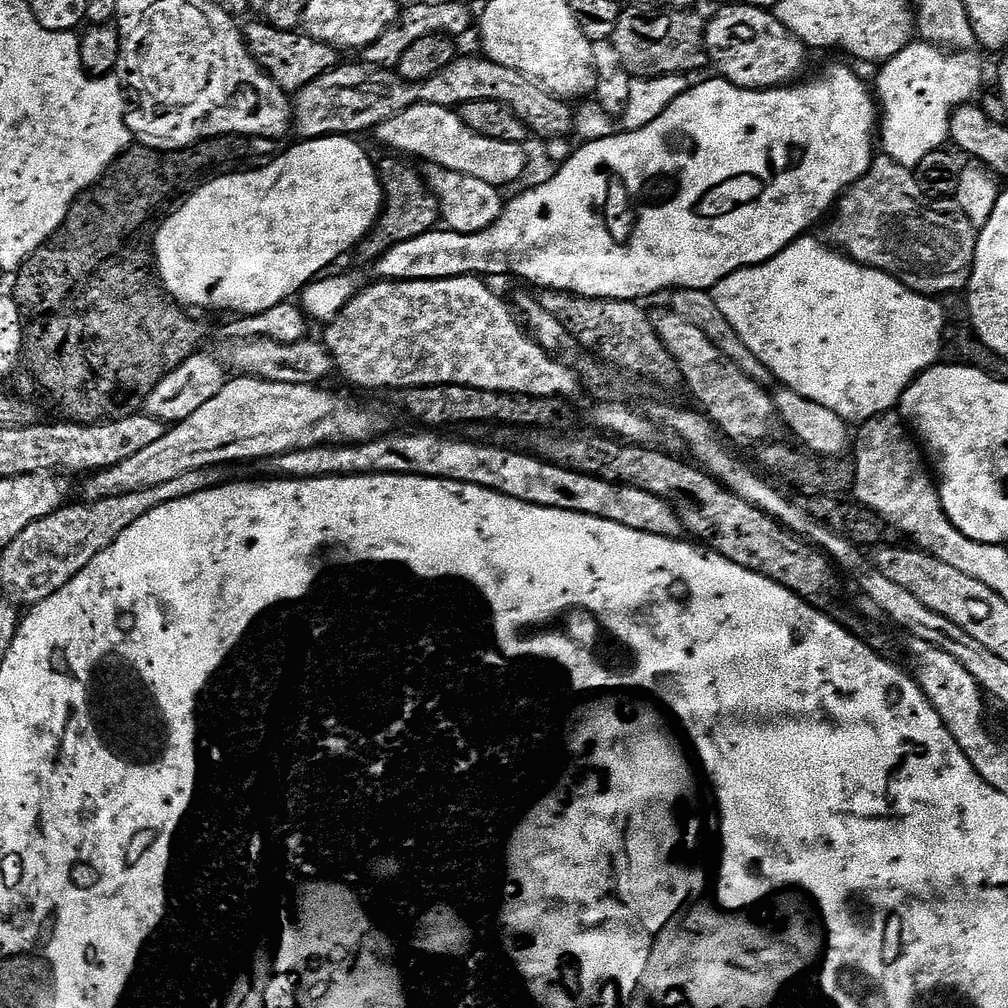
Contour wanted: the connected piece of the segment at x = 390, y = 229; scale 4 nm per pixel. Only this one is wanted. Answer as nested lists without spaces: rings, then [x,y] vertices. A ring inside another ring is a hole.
[[[394,159],[398,160],[379,161],[378,168],[382,173],[384,185],[384,206],[375,228],[358,245],[361,258],[369,262],[379,260],[402,242],[410,242],[410,238],[418,238],[433,231],[442,220],[440,200],[428,187],[421,169],[418,170],[414,165],[407,164],[407,162],[412,163],[407,159]]]

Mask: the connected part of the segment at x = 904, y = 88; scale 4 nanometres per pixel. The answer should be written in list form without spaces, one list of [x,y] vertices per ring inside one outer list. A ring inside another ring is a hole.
[[[913,42],[907,44],[901,52],[894,54],[894,58],[890,58],[884,64],[879,65],[878,71],[880,72],[876,76],[876,84],[874,83],[874,92],[878,97],[879,107],[882,109],[882,132],[884,128],[884,134],[879,135],[880,140],[884,143],[882,148],[883,155],[890,157],[894,162],[898,162],[904,168],[910,168],[913,170],[919,169],[921,162],[926,158],[926,154],[931,152],[941,151],[949,143],[952,135],[952,115],[956,113],[956,109],[961,108],[964,104],[971,104],[977,98],[976,95],[980,92],[980,83],[984,80],[984,72],[980,69],[980,60],[976,57],[977,53],[972,50],[945,50],[935,44],[929,44],[927,42]]]

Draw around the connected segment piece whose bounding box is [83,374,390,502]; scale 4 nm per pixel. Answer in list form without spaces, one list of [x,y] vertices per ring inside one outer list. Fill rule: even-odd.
[[[237,375],[237,380],[229,379],[199,410],[194,410],[190,418],[171,425],[150,446],[138,450],[134,458],[126,458],[126,462],[118,462],[109,468],[101,468],[87,477],[84,484],[85,501],[91,502],[110,498],[118,494],[130,494],[150,486],[162,486],[162,482],[170,482],[178,478],[178,474],[186,474],[199,468],[229,466],[235,460],[264,460],[282,455],[284,452],[298,451],[302,448],[320,445],[360,444],[364,440],[372,440],[375,436],[383,436],[389,431],[388,416],[371,408],[368,404],[359,404],[348,396],[339,396],[336,392],[327,392],[324,386],[315,384],[287,384],[286,382],[266,381],[256,375]]]

